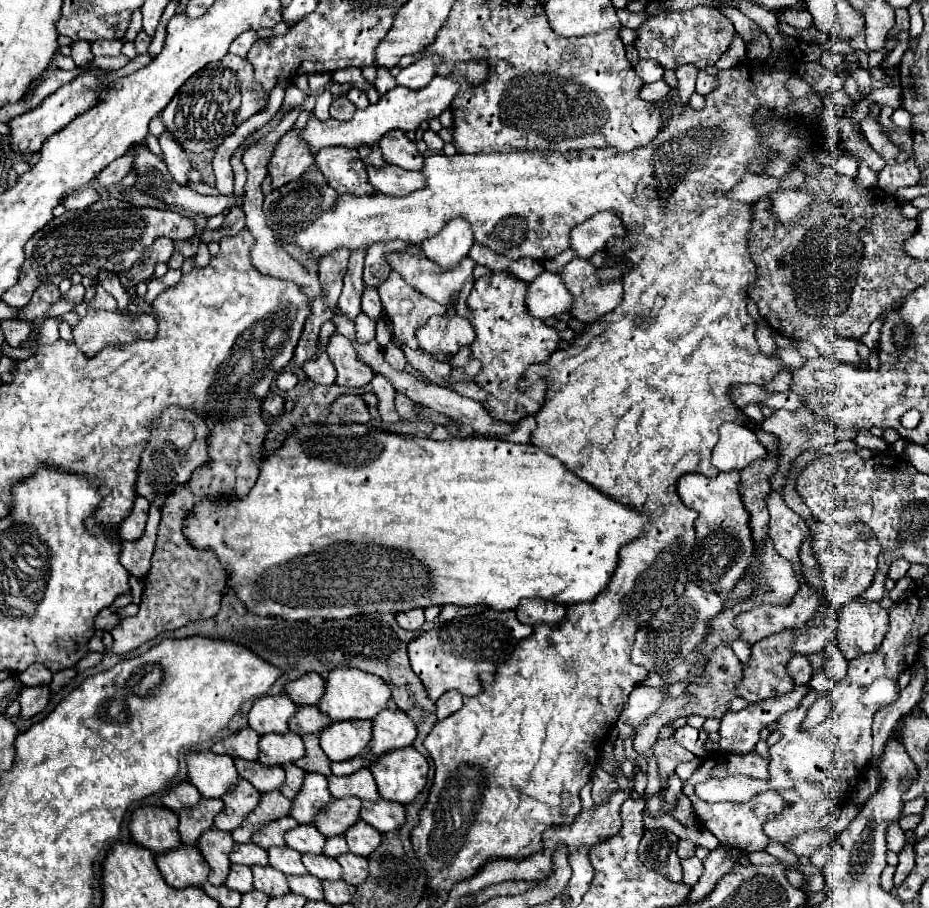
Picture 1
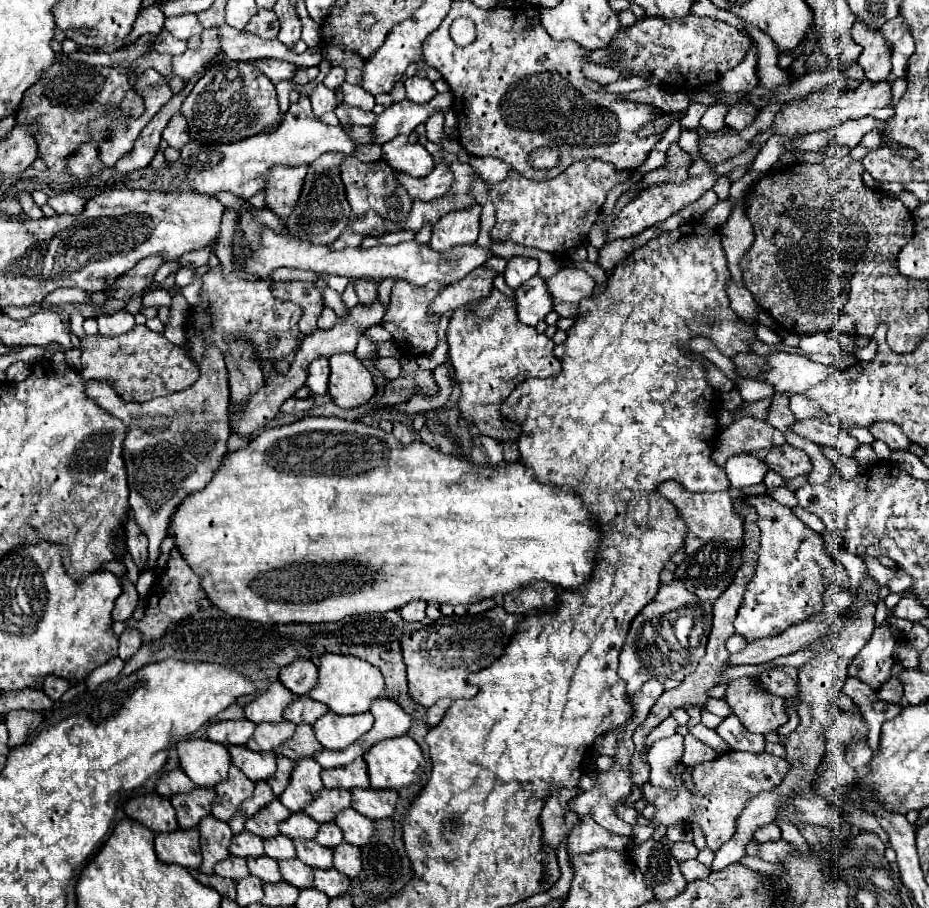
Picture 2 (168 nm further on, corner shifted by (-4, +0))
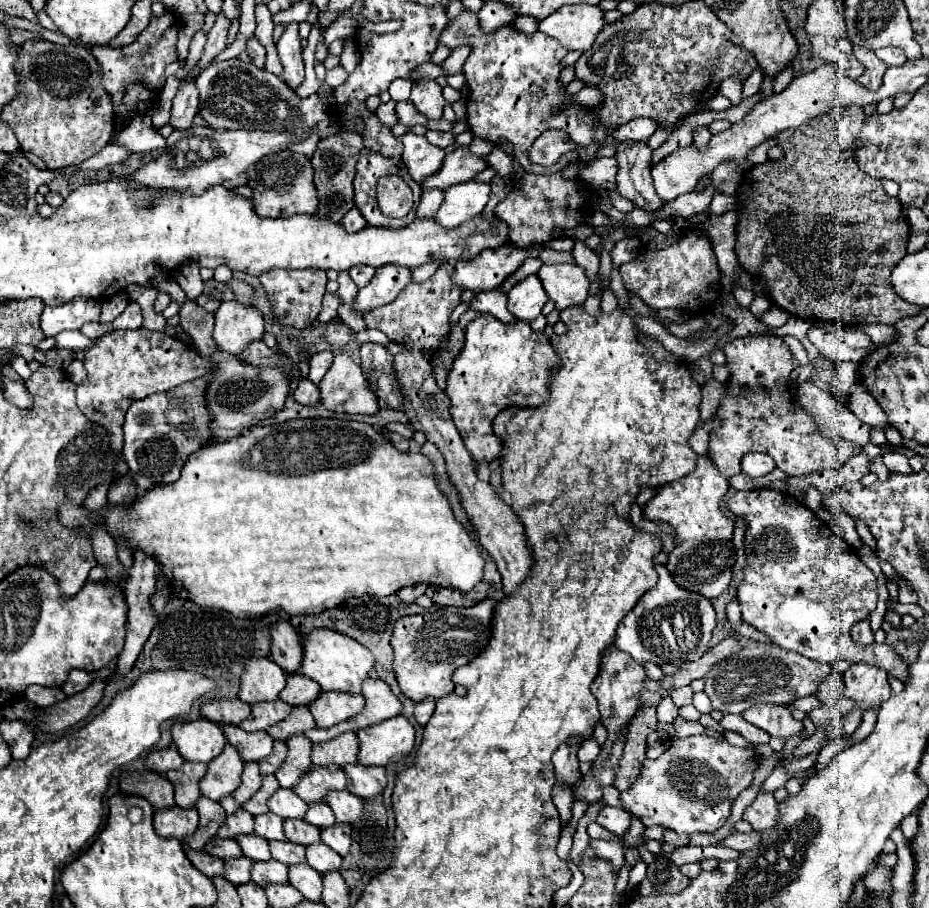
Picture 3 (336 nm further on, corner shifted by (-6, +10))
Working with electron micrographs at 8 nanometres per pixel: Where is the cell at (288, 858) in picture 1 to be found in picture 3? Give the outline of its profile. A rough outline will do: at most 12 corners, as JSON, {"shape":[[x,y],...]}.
{"shape":[[266,812],[254,818],[254,834],[286,840],[280,816]]}

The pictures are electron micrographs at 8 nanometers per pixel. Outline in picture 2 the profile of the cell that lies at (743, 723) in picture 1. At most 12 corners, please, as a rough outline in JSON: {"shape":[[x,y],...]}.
{"shape":[[736,714],[716,728],[732,750],[762,752],[764,736],[748,732]]}

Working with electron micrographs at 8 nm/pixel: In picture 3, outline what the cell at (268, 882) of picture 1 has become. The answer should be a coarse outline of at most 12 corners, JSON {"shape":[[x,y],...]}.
{"shape":[[240,834],[242,854],[256,862],[272,858],[268,842],[256,834]]}

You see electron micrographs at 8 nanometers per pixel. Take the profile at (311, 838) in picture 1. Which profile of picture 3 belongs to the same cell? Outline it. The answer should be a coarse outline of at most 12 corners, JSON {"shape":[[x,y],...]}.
{"shape":[[278,788],[268,808],[286,818],[304,818],[308,804],[294,790]]}

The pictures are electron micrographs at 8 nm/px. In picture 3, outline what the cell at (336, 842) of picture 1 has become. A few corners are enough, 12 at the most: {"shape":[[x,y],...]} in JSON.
{"shape":[[308,804],[304,820],[314,826],[336,822],[328,804]]}

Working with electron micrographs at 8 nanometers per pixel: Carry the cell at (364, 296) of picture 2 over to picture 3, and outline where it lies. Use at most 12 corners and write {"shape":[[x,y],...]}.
{"shape":[[372,266],[350,268],[350,278],[364,288],[374,276]]}

